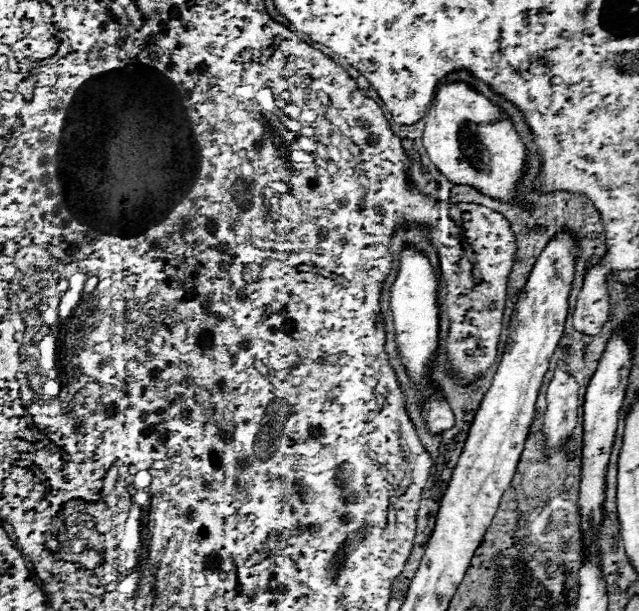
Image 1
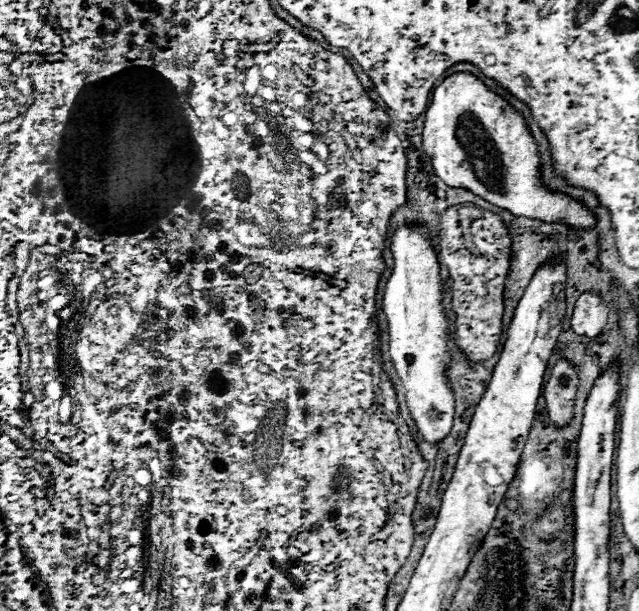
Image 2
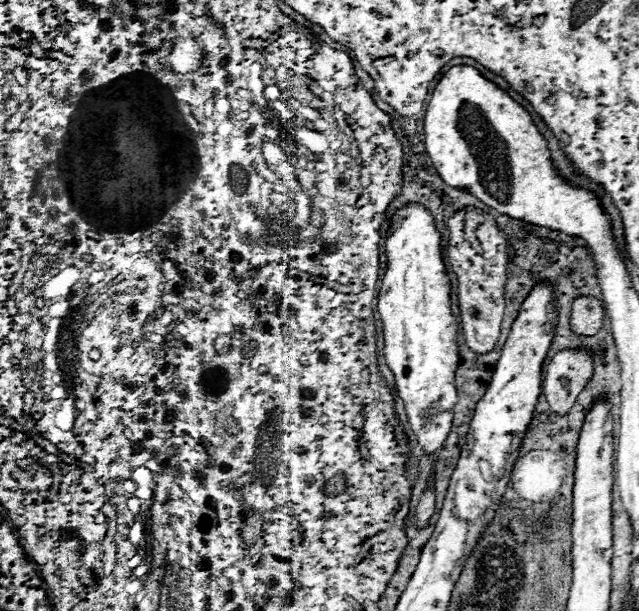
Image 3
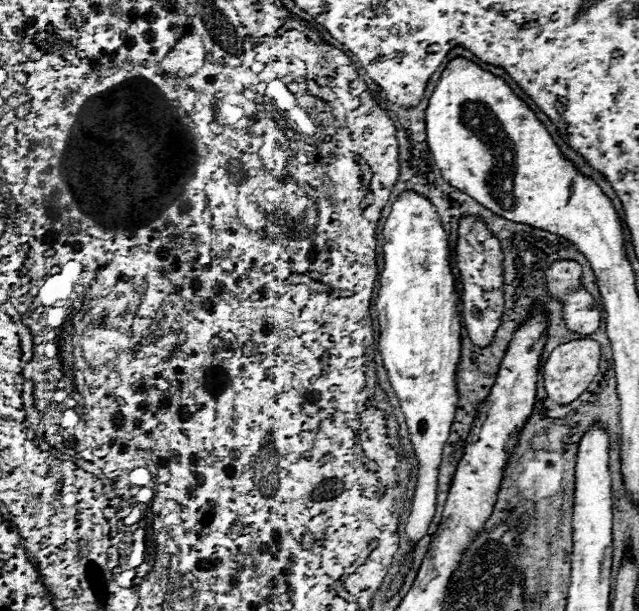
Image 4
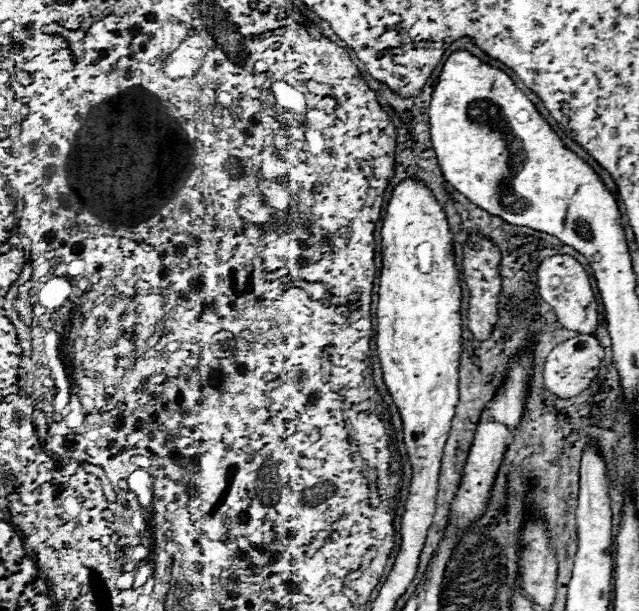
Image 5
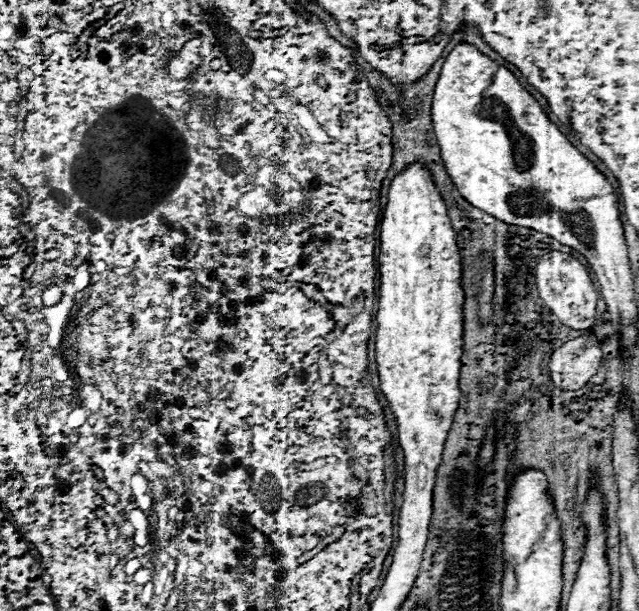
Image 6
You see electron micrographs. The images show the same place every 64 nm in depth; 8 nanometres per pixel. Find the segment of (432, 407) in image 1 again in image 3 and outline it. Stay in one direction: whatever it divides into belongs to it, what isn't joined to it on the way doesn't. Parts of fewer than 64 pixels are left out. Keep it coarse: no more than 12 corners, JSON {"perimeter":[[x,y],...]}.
{"perimeter":[[396,210],[378,312],[424,452],[458,402],[440,234]]}

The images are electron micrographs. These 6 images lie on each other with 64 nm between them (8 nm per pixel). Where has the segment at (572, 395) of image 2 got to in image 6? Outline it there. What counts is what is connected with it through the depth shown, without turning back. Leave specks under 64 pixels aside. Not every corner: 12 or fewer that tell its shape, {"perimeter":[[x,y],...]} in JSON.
{"perimeter":[[594,334],[564,342],[550,356],[558,390],[580,390],[596,374]]}

